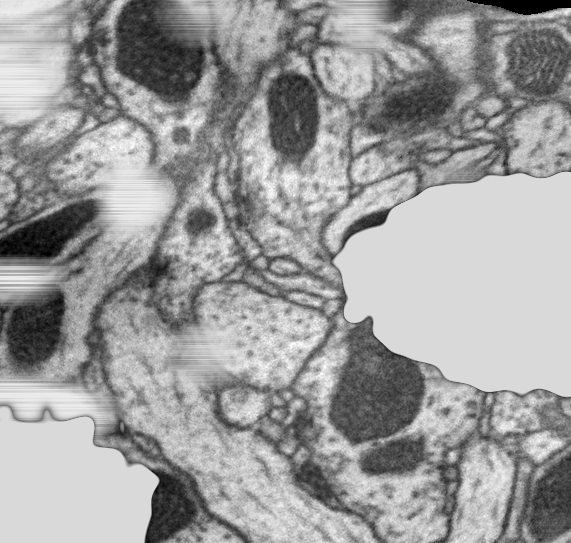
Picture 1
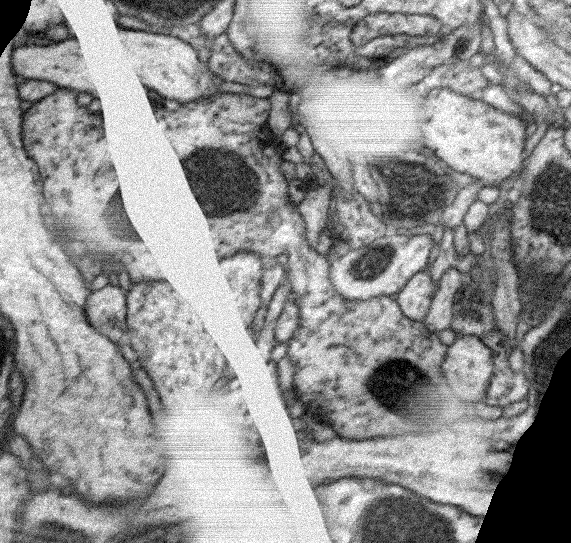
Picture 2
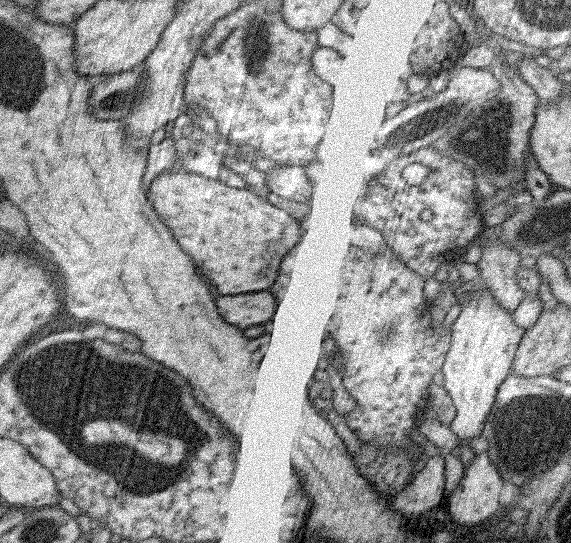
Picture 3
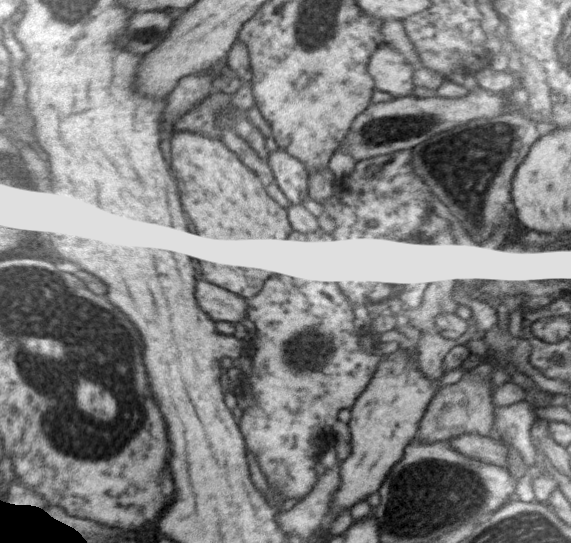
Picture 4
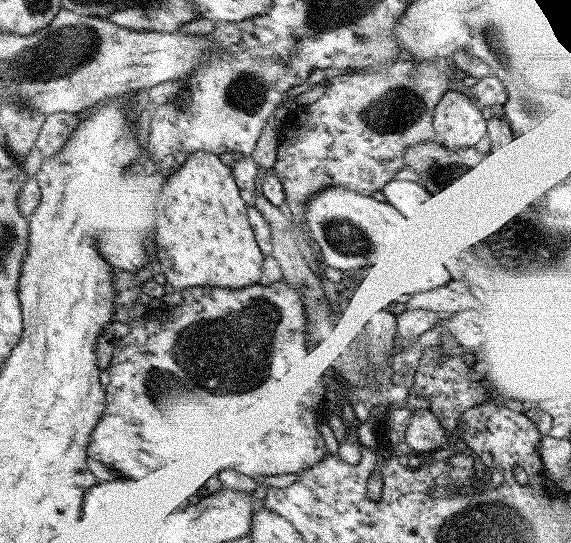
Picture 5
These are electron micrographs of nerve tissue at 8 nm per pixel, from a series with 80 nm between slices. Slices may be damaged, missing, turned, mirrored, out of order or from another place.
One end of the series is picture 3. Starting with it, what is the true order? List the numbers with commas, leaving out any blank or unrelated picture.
3, 4, 2, 1, 5

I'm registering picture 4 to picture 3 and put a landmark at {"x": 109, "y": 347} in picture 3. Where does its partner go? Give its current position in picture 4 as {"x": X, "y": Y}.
{"x": 81, "y": 282}

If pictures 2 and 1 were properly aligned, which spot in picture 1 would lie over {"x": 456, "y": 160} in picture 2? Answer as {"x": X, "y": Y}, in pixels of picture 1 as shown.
{"x": 511, "y": 168}

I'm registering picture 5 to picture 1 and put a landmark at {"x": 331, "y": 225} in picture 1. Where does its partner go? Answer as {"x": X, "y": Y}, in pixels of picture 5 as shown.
{"x": 337, "y": 201}

